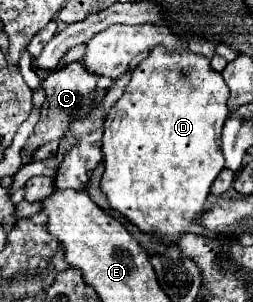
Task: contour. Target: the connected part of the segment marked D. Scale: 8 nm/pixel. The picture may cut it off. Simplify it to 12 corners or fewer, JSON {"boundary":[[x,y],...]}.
{"boundary":[[154,47],[110,109],[100,187],[156,239],[198,227],[228,85]]}

